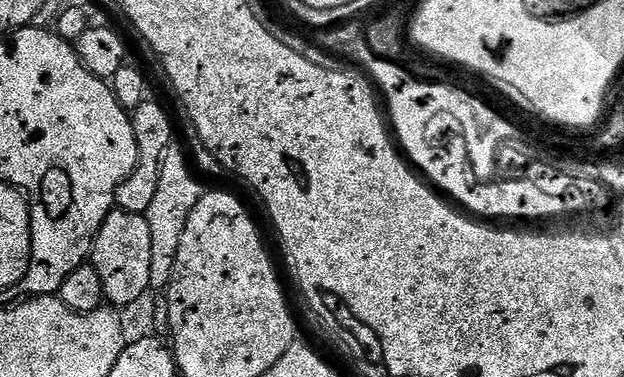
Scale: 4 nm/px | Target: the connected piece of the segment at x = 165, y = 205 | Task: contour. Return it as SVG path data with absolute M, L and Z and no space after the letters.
M173 143L163 153L157 195L154 196L153 203L146 213L147 225L150 227L150 289L153 292L167 290L169 282L172 280L179 242L182 241L182 231L186 227L186 218L193 212L204 194L204 189L200 187L188 169L183 151L178 147Z

